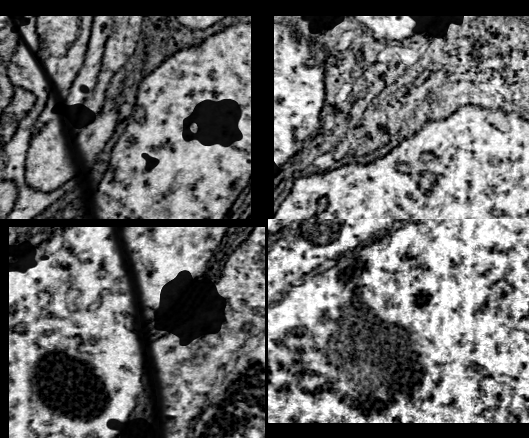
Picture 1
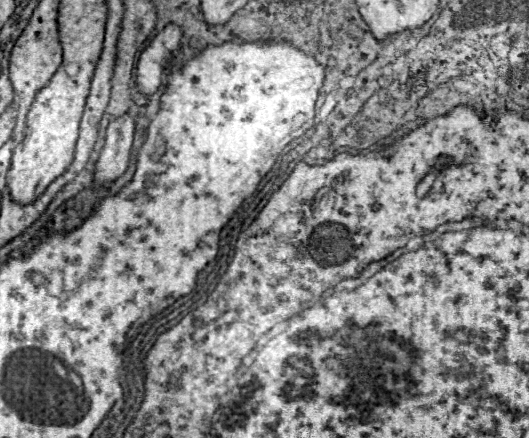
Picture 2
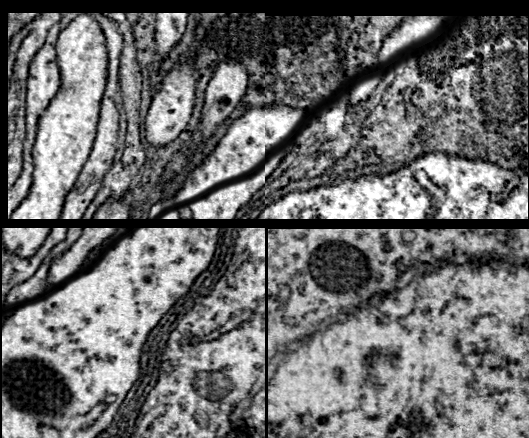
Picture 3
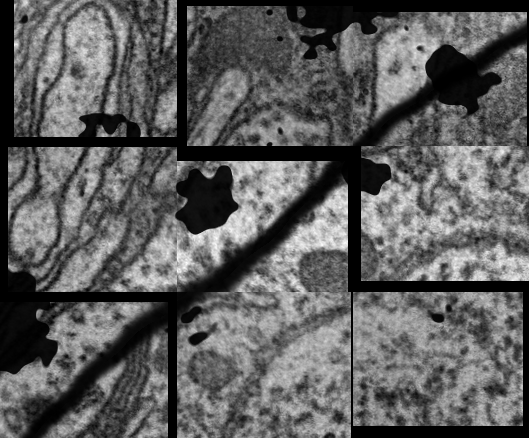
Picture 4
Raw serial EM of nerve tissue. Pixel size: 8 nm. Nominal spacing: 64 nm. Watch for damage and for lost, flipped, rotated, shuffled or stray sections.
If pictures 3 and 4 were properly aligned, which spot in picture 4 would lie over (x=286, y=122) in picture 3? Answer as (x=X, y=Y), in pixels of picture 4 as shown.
(x=298, y=111)

